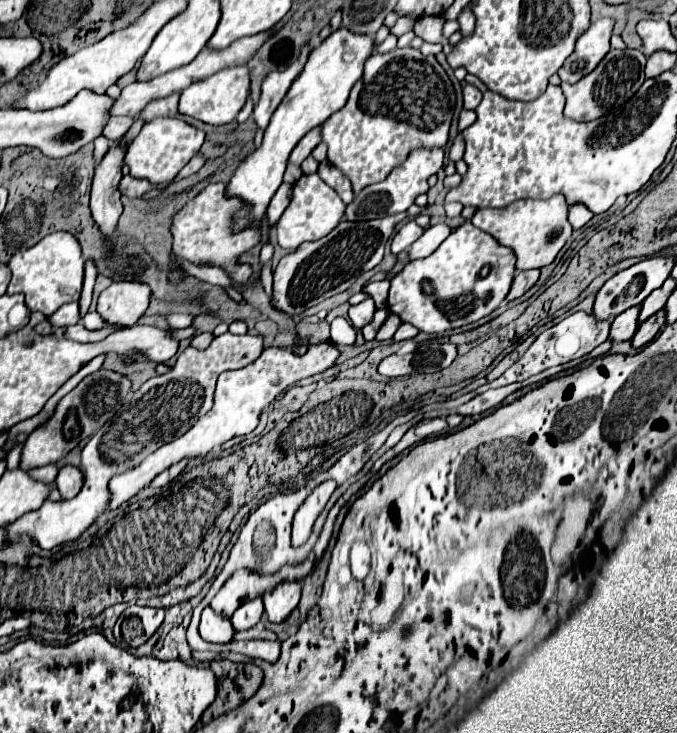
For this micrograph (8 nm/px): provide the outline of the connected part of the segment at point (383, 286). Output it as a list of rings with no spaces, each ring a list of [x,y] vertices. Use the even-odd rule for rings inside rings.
[[[370,281],[364,288],[365,291],[375,302],[376,308],[386,307],[388,291],[390,288],[390,281]]]

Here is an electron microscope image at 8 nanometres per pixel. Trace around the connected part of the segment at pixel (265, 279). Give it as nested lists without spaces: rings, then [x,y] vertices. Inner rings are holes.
[[[272,259],[263,266],[260,276],[260,282],[263,285],[265,292],[269,296],[271,296],[273,291]]]

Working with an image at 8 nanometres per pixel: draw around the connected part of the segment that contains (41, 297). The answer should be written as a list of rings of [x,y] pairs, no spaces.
[[[56,231],[40,239],[34,247],[16,251],[8,261],[8,267],[12,271],[12,281],[6,293],[9,295],[24,293],[30,311],[40,311],[46,317],[50,317],[64,303],[80,299],[84,279],[84,259],[80,253],[78,239],[72,233]]]

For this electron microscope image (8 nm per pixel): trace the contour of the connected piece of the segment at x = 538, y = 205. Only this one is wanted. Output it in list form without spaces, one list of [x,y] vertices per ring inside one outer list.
[[[554,195],[548,201],[520,199],[500,209],[478,209],[474,215],[474,227],[490,233],[504,247],[516,253],[516,271],[542,269],[554,261],[566,239],[572,235],[568,223],[568,205],[562,195]]]

